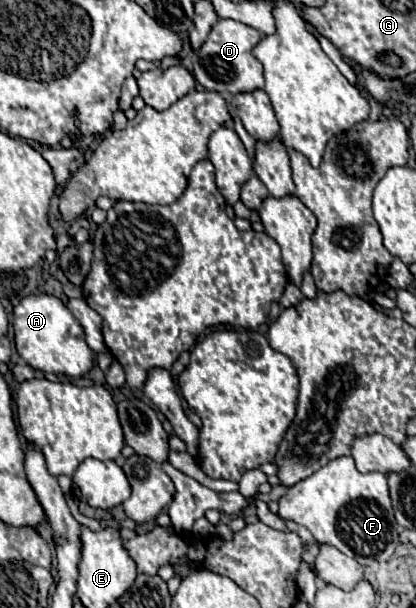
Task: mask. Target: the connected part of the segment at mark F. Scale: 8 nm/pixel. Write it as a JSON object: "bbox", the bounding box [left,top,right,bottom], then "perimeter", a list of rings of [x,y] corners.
{"bbox":[279,456,399,566],"perimeter":[[[351,456],[331,460],[313,476],[291,486],[287,494],[279,498],[279,516],[305,526],[315,542],[335,546],[363,566],[389,560],[399,544],[387,476],[381,472],[361,474]]]}

